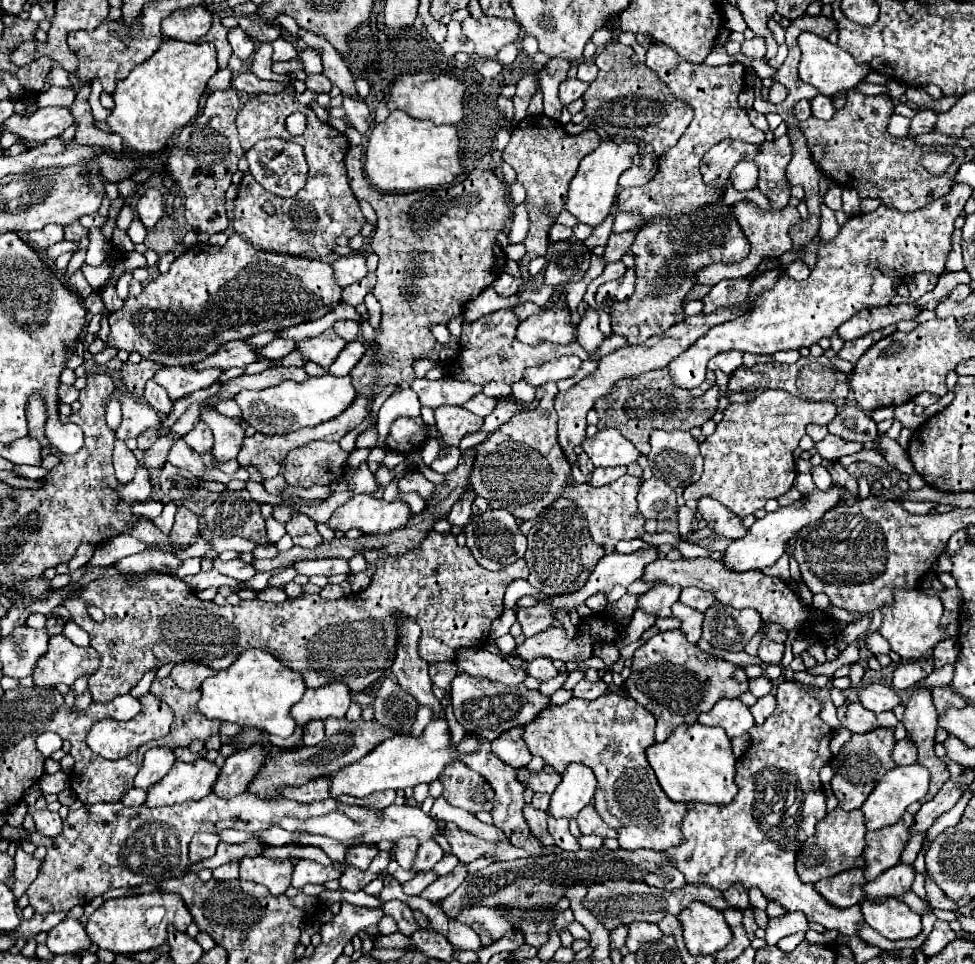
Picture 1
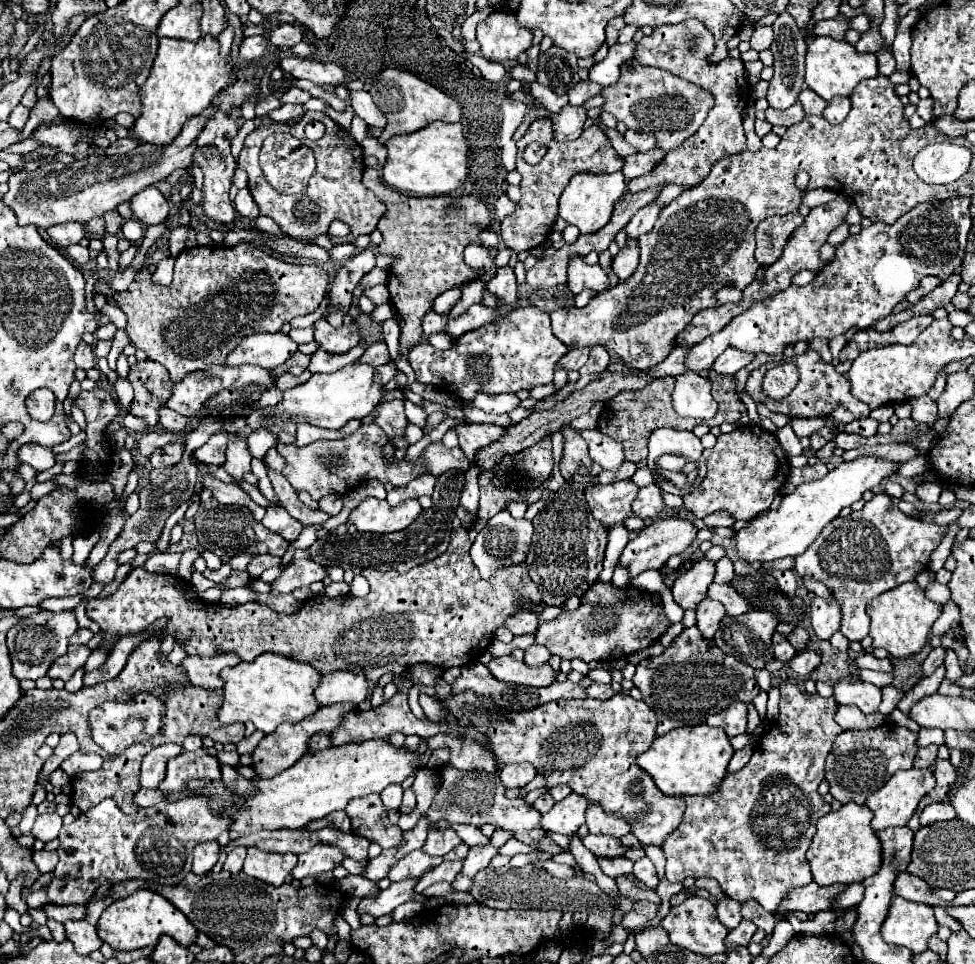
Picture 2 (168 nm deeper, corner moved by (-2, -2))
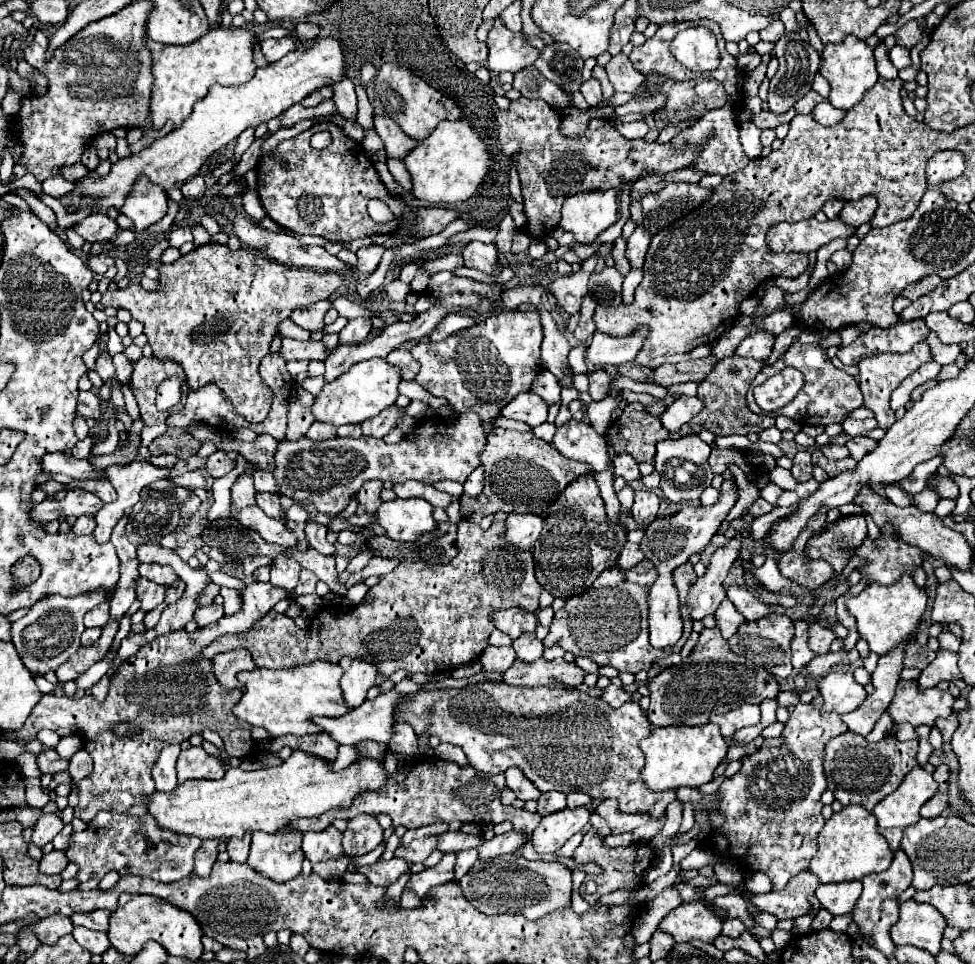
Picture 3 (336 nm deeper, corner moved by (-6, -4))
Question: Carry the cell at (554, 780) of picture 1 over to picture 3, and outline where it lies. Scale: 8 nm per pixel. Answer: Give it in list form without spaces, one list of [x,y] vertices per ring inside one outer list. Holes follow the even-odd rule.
[[[571,792],[571,794],[567,794],[567,806],[569,808],[579,808],[579,806],[589,806],[593,800],[587,796],[587,794],[583,794],[583,792]]]

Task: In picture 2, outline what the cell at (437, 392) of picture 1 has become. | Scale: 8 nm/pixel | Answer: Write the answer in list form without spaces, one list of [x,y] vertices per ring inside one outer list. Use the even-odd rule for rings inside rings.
[[[475,394],[475,400],[471,402],[463,402],[465,406],[471,406],[471,408],[479,408],[483,412],[489,412],[489,414],[505,414],[505,412],[511,412],[513,408],[519,406],[519,398],[515,394]]]

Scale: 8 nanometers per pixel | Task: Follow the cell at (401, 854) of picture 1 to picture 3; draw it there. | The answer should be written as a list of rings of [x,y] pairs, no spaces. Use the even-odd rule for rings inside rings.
[[[363,814],[349,820],[343,832],[343,852],[347,856],[363,856],[383,842],[383,828],[375,816]]]

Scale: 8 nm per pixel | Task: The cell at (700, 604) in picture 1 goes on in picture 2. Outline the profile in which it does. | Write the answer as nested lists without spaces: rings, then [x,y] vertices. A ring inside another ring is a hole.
[[[713,582],[707,590],[707,598],[721,602],[725,606],[727,614],[731,614],[731,616],[739,616],[739,614],[751,610],[751,604],[743,596],[739,596],[739,592],[729,584],[715,584]]]

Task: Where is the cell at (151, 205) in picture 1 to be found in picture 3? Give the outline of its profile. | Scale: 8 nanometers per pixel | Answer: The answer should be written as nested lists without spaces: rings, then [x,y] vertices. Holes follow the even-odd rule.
[[[139,180],[139,184],[131,188],[131,196],[127,196],[119,212],[135,222],[135,230],[147,230],[167,214],[165,190],[149,180]]]

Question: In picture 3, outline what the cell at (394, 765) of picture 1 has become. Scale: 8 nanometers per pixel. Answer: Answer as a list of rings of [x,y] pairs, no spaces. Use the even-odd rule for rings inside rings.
[[[293,752],[275,768],[257,772],[227,768],[221,780],[187,780],[175,786],[173,792],[153,792],[147,802],[147,812],[159,822],[159,828],[185,836],[199,836],[201,840],[221,836],[243,838],[245,830],[277,832],[297,816],[313,818],[335,808],[347,808],[357,794],[381,790],[385,782],[387,770],[371,758],[353,762],[347,770],[331,772],[325,760],[305,752]]]

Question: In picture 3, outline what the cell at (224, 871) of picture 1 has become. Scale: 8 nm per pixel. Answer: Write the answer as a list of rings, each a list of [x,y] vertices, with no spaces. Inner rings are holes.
[[[251,836],[243,838],[231,838],[227,842],[227,852],[233,862],[245,862],[249,856],[249,846],[251,846]]]

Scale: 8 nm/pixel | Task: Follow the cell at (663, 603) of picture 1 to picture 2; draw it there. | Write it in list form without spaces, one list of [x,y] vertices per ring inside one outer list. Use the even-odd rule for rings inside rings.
[[[703,558],[681,572],[673,584],[673,598],[683,610],[695,610],[701,600],[707,596],[707,588],[715,576],[715,562]]]

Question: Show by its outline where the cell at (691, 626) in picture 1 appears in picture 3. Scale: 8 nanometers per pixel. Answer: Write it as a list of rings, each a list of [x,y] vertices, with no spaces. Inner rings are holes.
[[[725,598],[725,600],[721,602],[721,606],[717,608],[715,616],[717,616],[717,626],[719,626],[719,630],[721,630],[721,636],[723,636],[725,640],[729,640],[729,638],[739,630],[739,626],[747,622],[747,620],[743,618],[743,614],[739,614],[737,608],[731,604],[729,598]]]

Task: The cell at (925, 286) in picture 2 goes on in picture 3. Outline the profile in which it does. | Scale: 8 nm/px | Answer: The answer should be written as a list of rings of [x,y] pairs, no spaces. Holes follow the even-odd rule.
[[[927,276],[927,278],[923,278],[923,280],[911,284],[911,288],[905,288],[905,290],[901,292],[901,296],[909,298],[911,302],[915,302],[915,300],[919,300],[921,296],[929,294],[931,290],[935,290],[935,288],[939,286],[939,282],[941,282],[939,276]]]

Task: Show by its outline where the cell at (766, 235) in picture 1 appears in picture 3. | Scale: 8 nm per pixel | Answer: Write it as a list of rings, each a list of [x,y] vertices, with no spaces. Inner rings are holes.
[[[815,218],[801,220],[795,224],[781,222],[767,232],[767,244],[773,252],[815,252],[821,246],[837,238],[851,238],[855,226],[843,224],[843,220],[817,222]]]

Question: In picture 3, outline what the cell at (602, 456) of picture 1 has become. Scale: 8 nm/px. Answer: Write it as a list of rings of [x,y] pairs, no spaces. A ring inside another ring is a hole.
[[[569,420],[557,428],[551,446],[565,458],[589,464],[595,472],[607,470],[609,454],[605,438],[599,436],[587,422]]]

